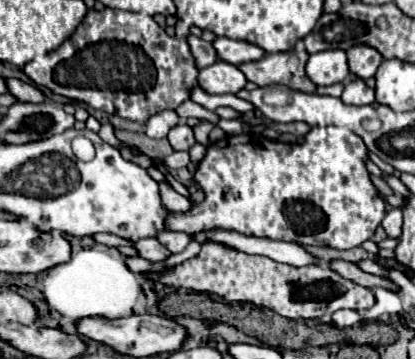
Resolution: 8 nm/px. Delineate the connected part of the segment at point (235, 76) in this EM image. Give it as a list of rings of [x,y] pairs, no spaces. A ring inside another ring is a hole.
[[[215,62],[199,72],[197,82],[207,94],[237,94],[241,88],[245,88],[247,80],[237,66]]]

